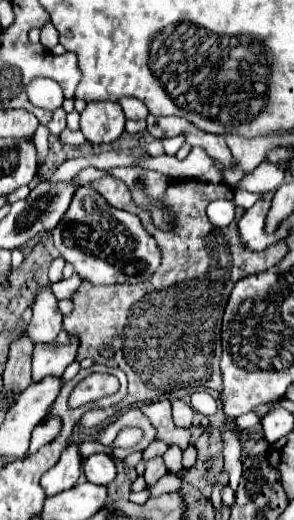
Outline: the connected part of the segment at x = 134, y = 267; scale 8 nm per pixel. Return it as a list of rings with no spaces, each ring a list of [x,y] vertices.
[[[94,187],[76,189],[68,213],[64,213],[60,225],[52,231],[52,239],[76,273],[96,285],[140,283],[150,279],[160,265],[160,247],[142,221],[132,213],[114,209]]]

